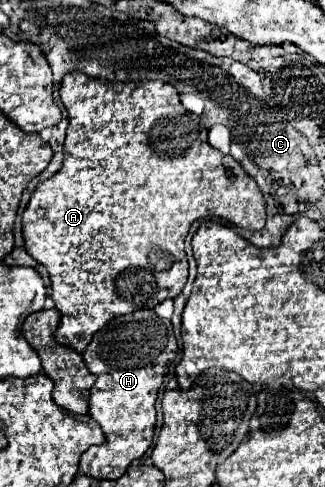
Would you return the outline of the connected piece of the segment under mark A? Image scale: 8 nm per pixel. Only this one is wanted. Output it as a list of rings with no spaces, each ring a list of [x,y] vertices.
[[[68,73],[60,83],[60,99],[70,117],[64,163],[56,175],[34,189],[22,217],[22,233],[26,251],[50,273],[50,297],[62,313],[56,341],[84,351],[92,335],[112,317],[138,307],[156,307],[164,299],[180,295],[188,279],[184,239],[196,219],[210,215],[258,231],[266,223],[266,203],[242,165],[208,145],[202,117],[182,107],[178,91],[170,83],[102,83],[84,73]]]

